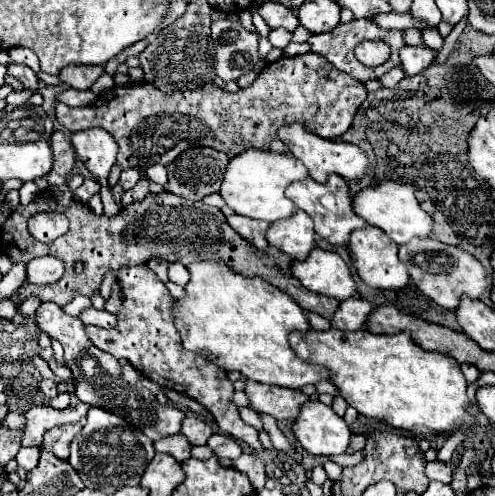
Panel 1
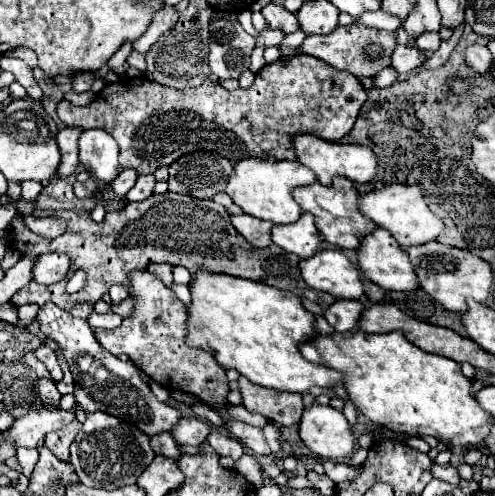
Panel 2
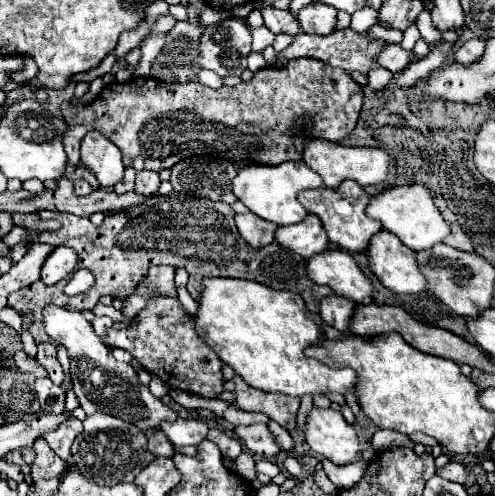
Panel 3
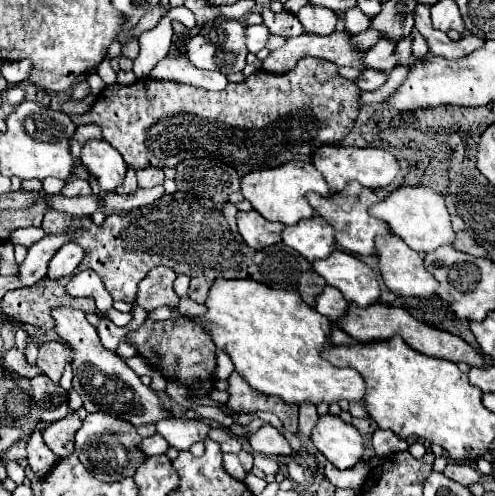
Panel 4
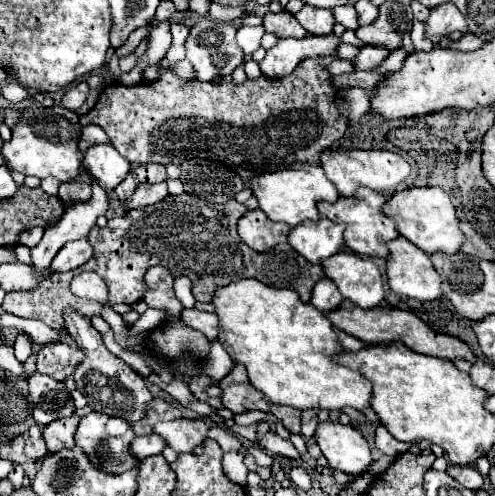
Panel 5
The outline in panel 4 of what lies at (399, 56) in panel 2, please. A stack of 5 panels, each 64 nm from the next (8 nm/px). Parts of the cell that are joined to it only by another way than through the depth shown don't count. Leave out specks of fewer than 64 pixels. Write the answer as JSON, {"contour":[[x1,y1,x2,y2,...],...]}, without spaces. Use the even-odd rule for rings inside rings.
{"contour":[[380,40,376,46,372,46,372,48,364,54,364,64,366,64,366,68,390,72,392,68,398,66,396,44,390,42,390,40]]}

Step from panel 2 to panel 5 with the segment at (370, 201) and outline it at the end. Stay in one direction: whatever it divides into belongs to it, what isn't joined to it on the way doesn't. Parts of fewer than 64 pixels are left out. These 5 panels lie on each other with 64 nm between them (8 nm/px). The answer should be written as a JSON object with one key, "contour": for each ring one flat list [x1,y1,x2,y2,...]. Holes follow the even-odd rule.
{"contour":[[408,188,396,192,392,198,386,200,382,206,382,212,396,220,396,230,410,240,414,246,420,250,434,254,436,250,444,250,446,254,456,254,460,252,460,246,464,244,466,236,460,232,458,224,460,220,456,218,456,210,450,202,450,196,442,188]]}

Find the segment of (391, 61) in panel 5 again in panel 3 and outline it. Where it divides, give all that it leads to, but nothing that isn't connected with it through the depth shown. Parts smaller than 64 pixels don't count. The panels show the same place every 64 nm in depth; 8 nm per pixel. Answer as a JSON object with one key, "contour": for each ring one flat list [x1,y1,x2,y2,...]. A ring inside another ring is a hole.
{"contour":[[416,20,404,30,404,40,402,40,402,48,408,48,408,50,412,50,414,48,414,44,416,44,416,40,420,38,420,32,418,32,418,28,416,28]]}

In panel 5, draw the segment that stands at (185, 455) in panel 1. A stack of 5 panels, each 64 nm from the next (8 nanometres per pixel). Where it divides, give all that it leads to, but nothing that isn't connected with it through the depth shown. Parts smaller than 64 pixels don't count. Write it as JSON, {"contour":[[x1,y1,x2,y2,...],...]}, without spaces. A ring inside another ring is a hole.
{"contour":[[150,434,150,436,136,436,132,442,132,454,138,456,140,460,154,456,154,454,162,454,166,442,158,436,158,434]]}

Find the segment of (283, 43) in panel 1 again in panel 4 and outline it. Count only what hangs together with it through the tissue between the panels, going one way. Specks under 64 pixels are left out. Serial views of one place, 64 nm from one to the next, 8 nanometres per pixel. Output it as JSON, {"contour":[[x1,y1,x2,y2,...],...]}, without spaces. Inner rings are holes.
{"contour":[[260,24,260,26,248,26,246,28,246,46,254,54,260,52,266,46,268,38,270,38,270,30,264,24]]}

